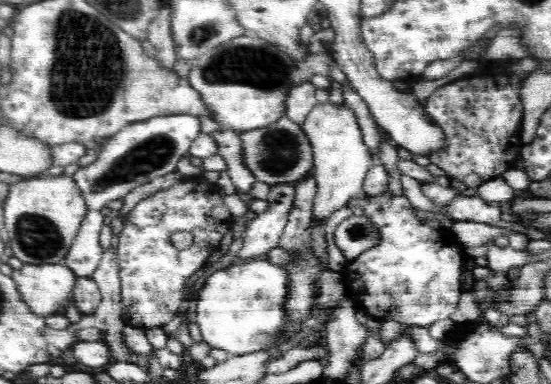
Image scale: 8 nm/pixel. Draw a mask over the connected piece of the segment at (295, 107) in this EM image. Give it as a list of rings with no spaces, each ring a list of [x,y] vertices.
[[[304,80],[293,85],[287,91],[284,100],[285,114],[302,125],[303,117],[310,111],[311,107],[317,104],[317,89],[318,87],[311,80]]]

